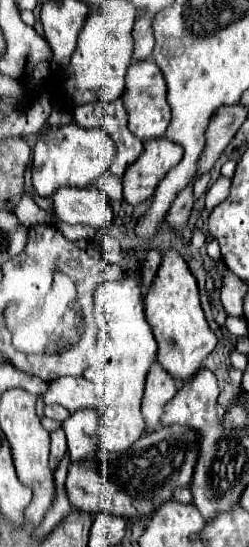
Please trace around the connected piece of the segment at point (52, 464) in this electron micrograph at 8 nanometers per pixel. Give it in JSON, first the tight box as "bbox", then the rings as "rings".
{"bbox":[49,429,67,471],"rings":[[[63,429],[59,431],[53,431],[51,433],[51,451],[49,451],[49,469],[55,471],[61,463],[61,459],[65,457],[67,453],[67,441],[65,441],[65,433]]]}

